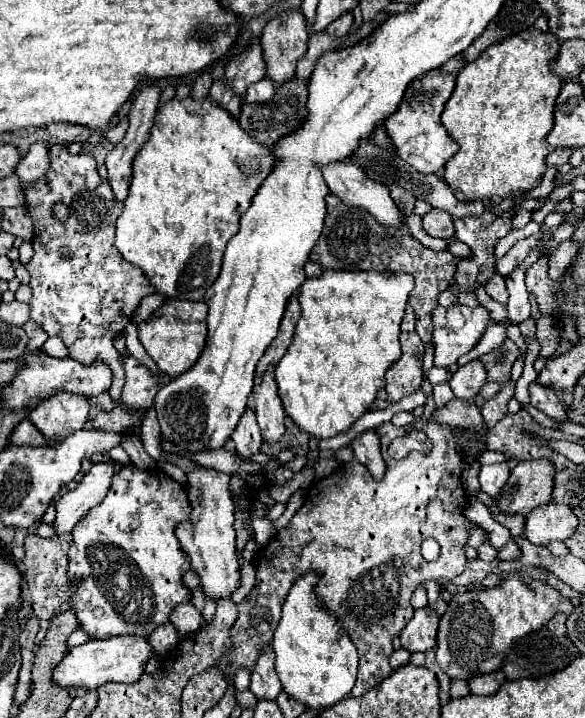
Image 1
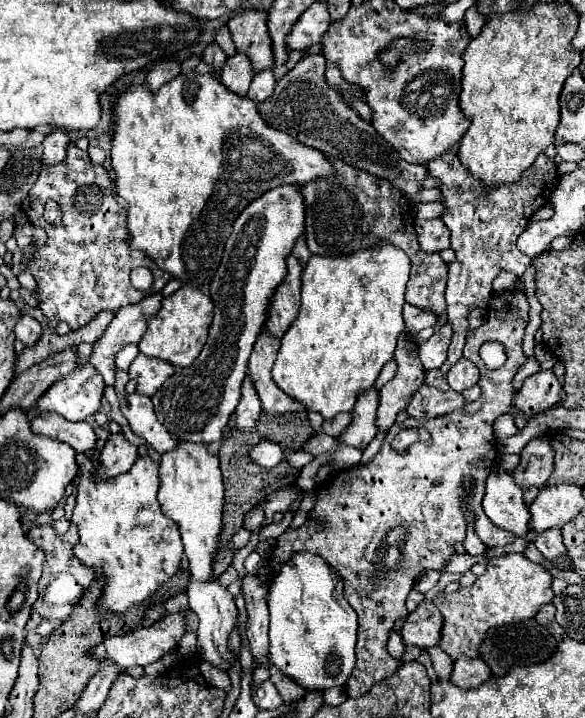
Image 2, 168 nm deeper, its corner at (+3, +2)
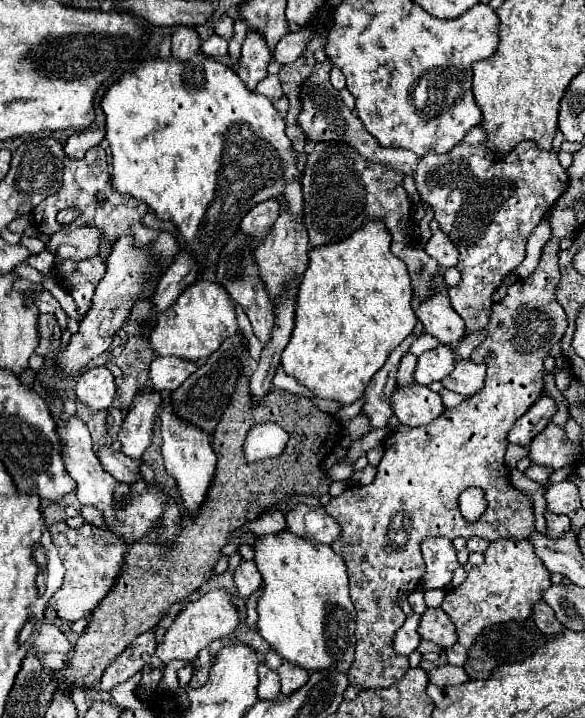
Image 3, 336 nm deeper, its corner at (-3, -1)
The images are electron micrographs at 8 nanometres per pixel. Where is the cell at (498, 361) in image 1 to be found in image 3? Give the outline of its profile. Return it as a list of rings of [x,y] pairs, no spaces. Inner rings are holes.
[[[548,240],[546,246],[544,246],[544,250],[542,250],[542,258],[540,258],[540,264],[536,266],[536,270],[534,270],[528,278],[524,278],[524,282],[512,284],[512,286],[508,288],[508,294],[506,294],[500,302],[496,302],[496,304],[492,306],[490,324],[486,326],[488,336],[486,336],[486,340],[484,340],[484,342],[472,352],[472,356],[470,356],[472,362],[484,362],[484,364],[486,364],[486,382],[484,382],[484,388],[482,388],[480,392],[476,392],[474,396],[466,398],[466,400],[464,400],[462,404],[458,404],[456,408],[444,410],[444,414],[440,414],[440,418],[436,418],[436,422],[430,422],[430,424],[420,426],[420,428],[398,426],[398,428],[386,438],[386,442],[384,442],[384,458],[382,458],[382,462],[378,464],[378,472],[376,472],[374,482],[368,484],[368,486],[352,486],[352,488],[348,488],[344,494],[332,498],[332,500],[326,504],[326,512],[328,512],[330,516],[342,518],[342,538],[340,538],[338,542],[332,544],[332,550],[334,550],[336,554],[340,554],[340,556],[344,558],[344,562],[346,562],[346,568],[348,568],[348,574],[350,574],[350,598],[352,598],[356,610],[358,610],[358,624],[356,624],[356,638],[358,638],[358,642],[356,642],[356,660],[354,660],[354,664],[352,664],[352,668],[350,668],[350,672],[348,672],[350,686],[360,686],[362,690],[366,690],[366,688],[388,688],[388,686],[396,684],[396,682],[406,674],[406,670],[410,668],[408,658],[398,656],[398,654],[394,652],[394,648],[392,648],[392,638],[394,638],[394,632],[396,632],[396,630],[404,624],[404,620],[406,620],[406,614],[404,614],[402,608],[398,606],[398,598],[412,594],[412,592],[418,588],[418,582],[420,582],[422,576],[424,576],[424,558],[422,558],[422,552],[420,552],[420,542],[422,542],[424,538],[428,538],[428,536],[448,536],[448,538],[458,538],[458,536],[462,536],[462,538],[472,538],[472,536],[480,536],[480,538],[484,538],[484,540],[488,540],[488,542],[500,540],[500,538],[524,540],[524,538],[528,538],[528,534],[530,534],[532,528],[534,528],[534,512],[532,512],[532,504],[530,504],[528,496],[524,496],[520,490],[516,490],[516,488],[510,484],[510,480],[508,480],[508,468],[504,470],[504,450],[506,450],[506,444],[508,444],[506,436],[508,436],[512,424],[514,424],[514,422],[528,410],[528,406],[532,406],[532,404],[538,400],[538,396],[544,392],[544,380],[542,380],[542,372],[544,372],[542,362],[544,362],[544,356],[550,352],[552,344],[556,344],[556,342],[562,338],[562,334],[564,334],[564,330],[566,330],[566,314],[564,314],[562,306],[556,302],[556,298],[554,298],[554,288],[556,288],[556,284],[558,284],[558,280],[560,280],[560,272],[558,272],[558,266],[556,266],[556,262],[558,262],[558,252],[560,252],[558,240]],[[488,352],[494,352],[496,356],[494,356],[494,358],[488,358],[488,356],[486,356]],[[470,486],[480,486],[480,488],[484,488],[486,500],[488,500],[488,508],[486,508],[484,516],[482,516],[476,524],[466,522],[466,520],[460,516],[460,510],[458,510],[458,496],[460,496],[466,488],[470,488]]]

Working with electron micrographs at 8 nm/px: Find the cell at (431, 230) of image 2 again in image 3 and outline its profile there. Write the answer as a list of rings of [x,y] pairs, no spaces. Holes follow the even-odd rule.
[[[436,230],[430,240],[426,242],[424,246],[426,254],[430,254],[434,260],[438,260],[440,266],[444,268],[450,268],[450,266],[456,266],[458,262],[458,250],[452,246],[448,234],[444,234],[442,230]]]

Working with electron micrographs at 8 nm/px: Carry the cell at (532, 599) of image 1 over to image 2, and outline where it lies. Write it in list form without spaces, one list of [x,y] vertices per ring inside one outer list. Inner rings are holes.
[[[506,553],[502,559],[488,559],[486,573],[476,579],[472,587],[462,587],[456,593],[444,595],[434,605],[444,617],[440,647],[452,657],[478,657],[478,645],[482,643],[490,627],[500,627],[506,623],[516,623],[530,619],[546,603],[552,603],[552,575],[524,557],[524,553]]]

